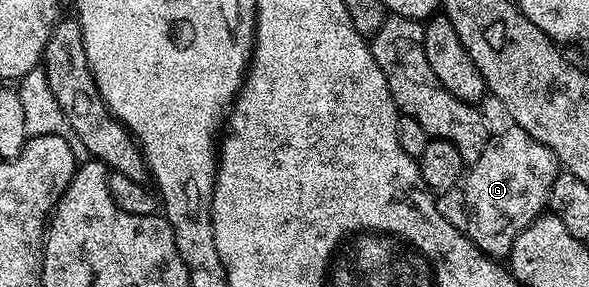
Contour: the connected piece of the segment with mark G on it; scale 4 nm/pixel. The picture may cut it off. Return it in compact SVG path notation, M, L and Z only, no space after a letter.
M508 126L505 132L491 137L487 146L482 150L482 158L474 162L467 169L462 180L468 207L468 237L482 249L486 255L493 258L504 258L511 253L512 243L541 215L548 207L550 186L554 186L554 178L562 170L562 165L550 149L542 142L538 142L524 128Z

